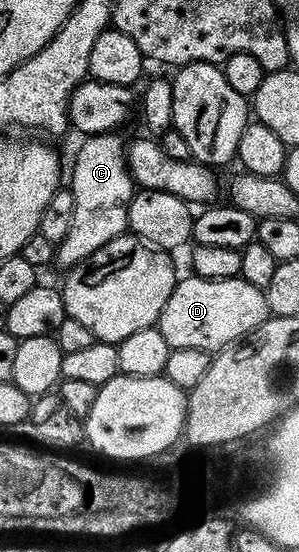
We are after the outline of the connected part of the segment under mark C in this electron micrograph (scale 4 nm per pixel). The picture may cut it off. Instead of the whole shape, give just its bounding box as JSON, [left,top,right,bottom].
[56,133,136,269]

